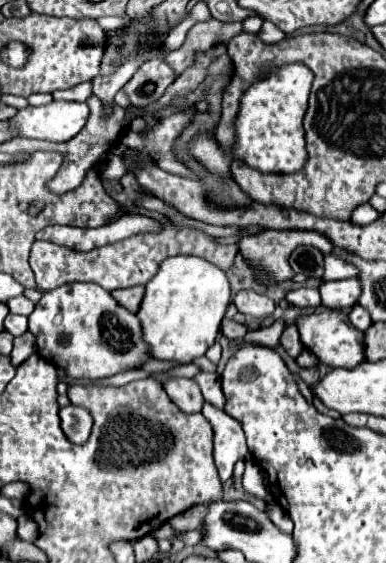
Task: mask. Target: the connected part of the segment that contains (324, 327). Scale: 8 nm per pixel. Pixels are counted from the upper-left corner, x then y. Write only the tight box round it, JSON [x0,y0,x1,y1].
[295,310,363,368]

